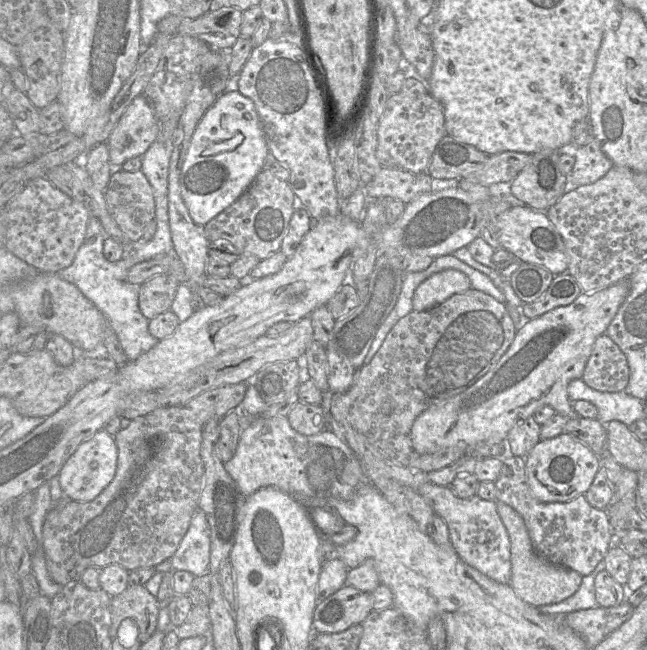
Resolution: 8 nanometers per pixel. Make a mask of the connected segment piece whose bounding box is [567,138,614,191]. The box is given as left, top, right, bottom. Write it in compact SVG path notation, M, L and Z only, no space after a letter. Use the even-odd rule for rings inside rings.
M593 138L578 147L574 158L573 168L567 175L567 191L596 182L614 166L611 159L601 150L598 141Z

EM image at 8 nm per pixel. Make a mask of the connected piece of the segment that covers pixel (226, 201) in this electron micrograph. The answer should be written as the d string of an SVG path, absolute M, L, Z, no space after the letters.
M239 90L223 92L197 125L181 169L181 196L192 220L205 226L234 203L264 169L268 152L254 102Z

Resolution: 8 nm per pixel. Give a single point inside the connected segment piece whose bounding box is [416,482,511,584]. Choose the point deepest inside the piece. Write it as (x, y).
(476, 532)

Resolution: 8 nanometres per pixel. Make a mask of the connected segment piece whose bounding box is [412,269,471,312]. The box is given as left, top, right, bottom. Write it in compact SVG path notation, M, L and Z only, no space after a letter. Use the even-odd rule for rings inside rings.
M447 269L435 273L425 279L413 295L413 310L416 312L431 309L454 294L465 292L471 288L468 277L455 269Z

